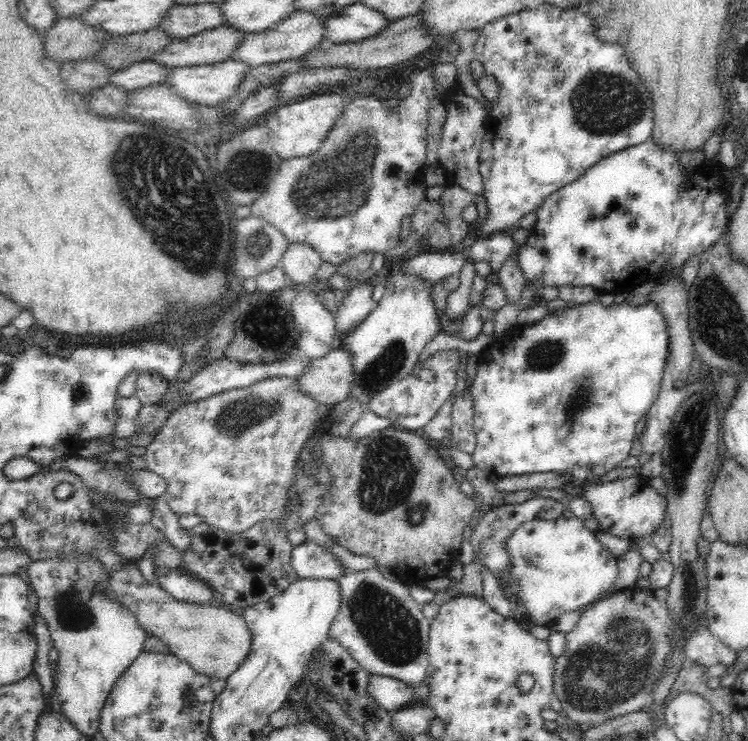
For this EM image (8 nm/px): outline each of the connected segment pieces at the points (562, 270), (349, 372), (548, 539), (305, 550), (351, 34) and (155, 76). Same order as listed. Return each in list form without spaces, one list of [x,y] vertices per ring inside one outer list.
[[[650,138],[642,144],[632,145],[624,150],[606,155],[584,170],[574,182],[555,190],[537,210],[537,221],[531,228],[526,242],[513,244],[507,231],[495,233],[486,239],[473,239],[479,221],[468,223],[473,242],[460,250],[450,252],[427,249],[424,254],[403,262],[400,273],[417,274],[420,278],[436,283],[447,276],[458,276],[467,259],[476,263],[484,261],[490,265],[489,280],[496,281],[502,265],[515,260],[522,271],[525,287],[534,287],[534,298],[540,301],[544,289],[550,287],[592,287],[598,292],[616,292],[624,286],[640,286],[648,281],[661,279],[666,267],[681,268],[692,257],[699,260],[702,253],[725,238],[729,231],[732,214],[729,214],[728,190],[725,190],[724,167],[714,158],[704,162],[697,169],[684,171],[678,162],[678,155]]]
[[[339,345],[326,356],[310,362],[297,382],[299,388],[314,400],[336,405],[349,396],[354,371],[351,352]]]
[[[565,513],[550,521],[538,520],[522,523],[508,538],[507,574],[498,577],[501,593],[509,600],[510,608],[520,607],[526,611],[527,623],[550,627],[559,616],[570,610],[585,609],[608,592],[618,577],[618,565],[613,555],[594,535],[595,532],[584,526],[584,521]]]
[[[307,540],[293,547],[289,563],[298,580],[336,581],[344,575],[342,567],[332,554],[328,553],[323,546]]]
[[[358,3],[348,6],[336,16],[324,18],[326,27],[326,42],[345,44],[364,42],[384,32],[392,23],[380,12]]]
[[[153,60],[142,61],[121,71],[115,71],[111,76],[111,84],[135,91],[141,88],[164,85],[171,69]]]

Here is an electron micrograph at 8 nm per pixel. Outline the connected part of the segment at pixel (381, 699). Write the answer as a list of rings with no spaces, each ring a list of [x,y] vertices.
[[[371,673],[368,674],[366,693],[368,693],[368,697],[372,697],[378,705],[388,712],[400,710],[412,698],[416,698],[419,702],[428,700],[428,687],[426,687],[425,682],[415,689],[410,689],[408,685],[395,678]]]

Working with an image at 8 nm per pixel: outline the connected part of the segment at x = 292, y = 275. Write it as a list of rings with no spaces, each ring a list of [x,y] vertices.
[[[289,243],[280,266],[286,273],[288,283],[307,286],[313,282],[321,263],[320,254],[310,245]]]

